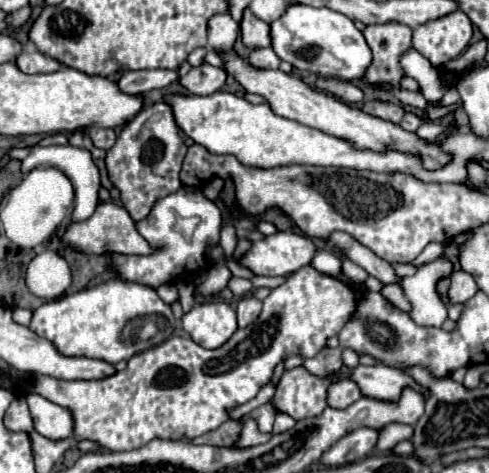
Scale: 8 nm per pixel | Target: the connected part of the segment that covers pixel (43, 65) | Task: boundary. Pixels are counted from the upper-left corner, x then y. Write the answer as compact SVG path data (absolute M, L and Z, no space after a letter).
M23 52L17 58L17 68L25 74L39 74L39 72L55 72L59 70L59 62L41 54L41 52Z

